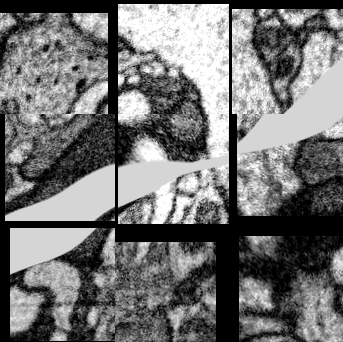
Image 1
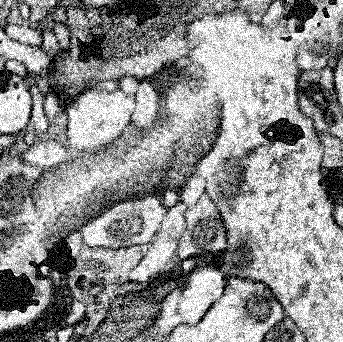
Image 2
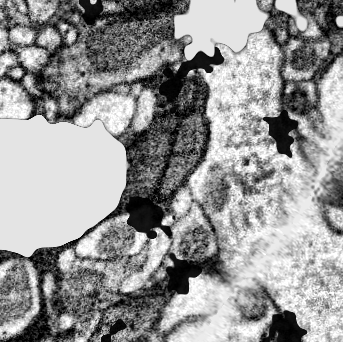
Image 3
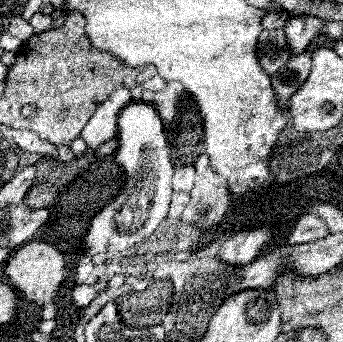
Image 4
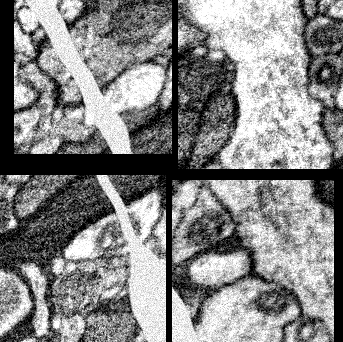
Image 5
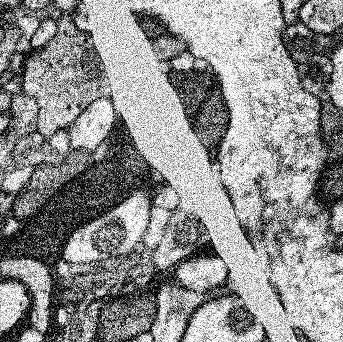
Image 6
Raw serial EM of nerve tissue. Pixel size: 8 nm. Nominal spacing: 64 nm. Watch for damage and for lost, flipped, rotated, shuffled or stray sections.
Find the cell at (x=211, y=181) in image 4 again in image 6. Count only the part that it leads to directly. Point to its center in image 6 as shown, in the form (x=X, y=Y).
(x=189, y=234)

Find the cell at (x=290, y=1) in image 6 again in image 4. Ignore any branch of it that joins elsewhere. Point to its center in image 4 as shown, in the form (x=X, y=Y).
(x=273, y=21)

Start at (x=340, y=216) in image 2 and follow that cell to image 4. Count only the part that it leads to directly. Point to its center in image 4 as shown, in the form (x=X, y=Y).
(x=310, y=228)

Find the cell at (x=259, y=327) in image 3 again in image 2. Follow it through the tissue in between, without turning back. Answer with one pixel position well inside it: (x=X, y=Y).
(x=232, y=332)

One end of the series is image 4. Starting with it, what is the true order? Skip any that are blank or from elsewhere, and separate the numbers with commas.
4, 1, 6, 5, 3, 2

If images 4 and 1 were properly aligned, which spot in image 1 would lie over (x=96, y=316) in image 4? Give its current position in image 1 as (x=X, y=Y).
(x=114, y=333)

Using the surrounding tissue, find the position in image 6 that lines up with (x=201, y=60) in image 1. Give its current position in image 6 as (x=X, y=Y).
(x=223, y=56)

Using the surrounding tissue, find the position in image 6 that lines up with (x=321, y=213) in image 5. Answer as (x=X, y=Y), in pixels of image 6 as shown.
(x=321, y=210)

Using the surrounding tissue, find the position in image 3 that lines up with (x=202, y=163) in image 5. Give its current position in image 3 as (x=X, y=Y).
(x=176, y=183)

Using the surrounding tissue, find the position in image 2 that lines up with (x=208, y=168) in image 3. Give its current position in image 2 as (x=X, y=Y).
(x=220, y=154)

